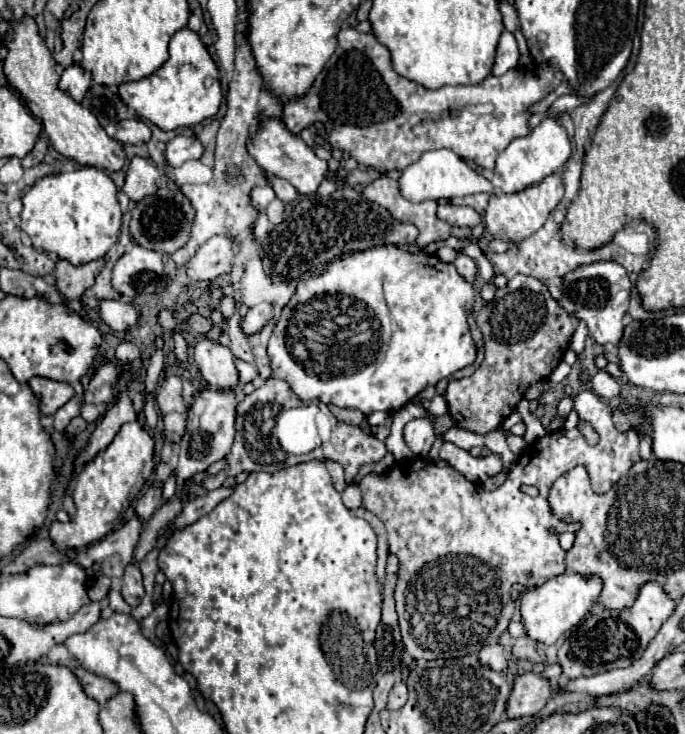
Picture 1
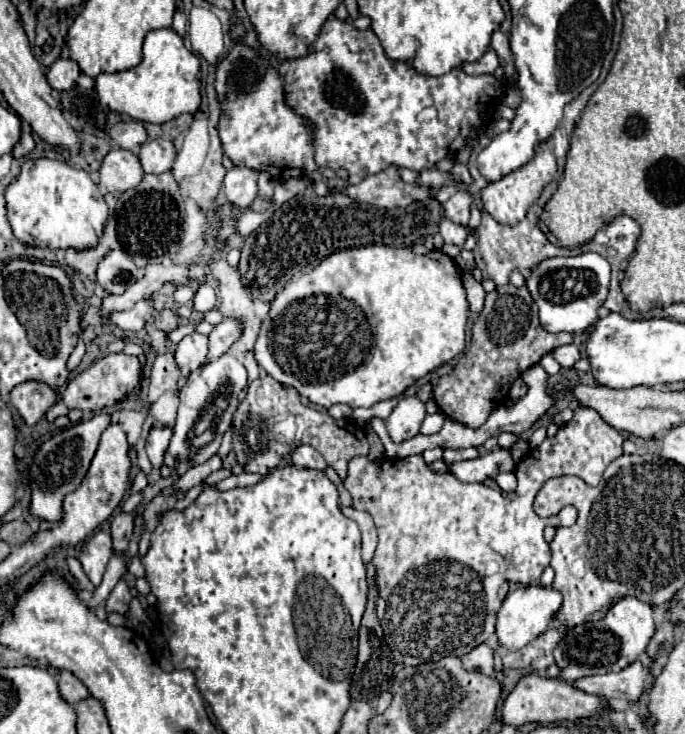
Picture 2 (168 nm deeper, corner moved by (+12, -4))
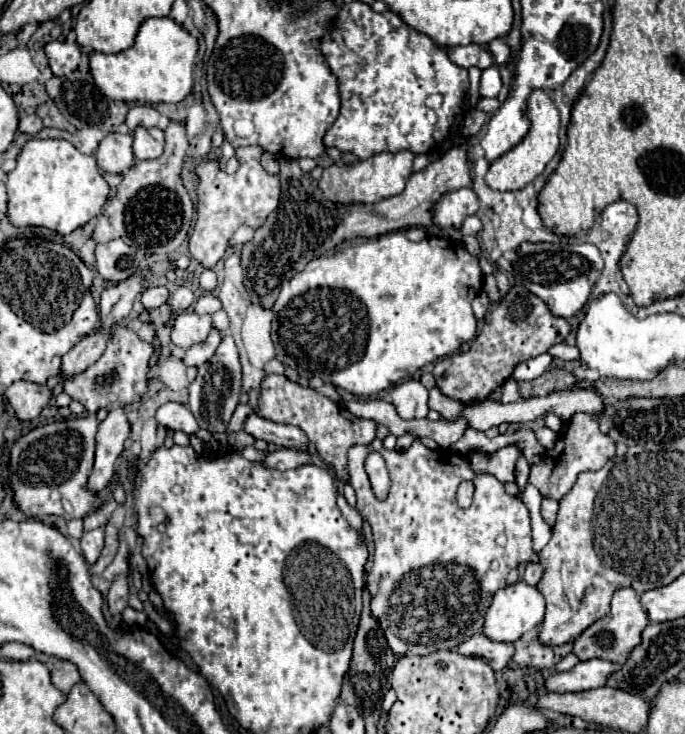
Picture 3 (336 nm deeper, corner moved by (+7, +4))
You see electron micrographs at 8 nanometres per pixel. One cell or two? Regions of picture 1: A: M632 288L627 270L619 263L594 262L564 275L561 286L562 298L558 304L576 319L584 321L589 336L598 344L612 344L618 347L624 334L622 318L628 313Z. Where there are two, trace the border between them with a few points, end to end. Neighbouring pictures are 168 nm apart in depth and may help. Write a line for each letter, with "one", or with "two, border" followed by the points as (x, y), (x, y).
A: one

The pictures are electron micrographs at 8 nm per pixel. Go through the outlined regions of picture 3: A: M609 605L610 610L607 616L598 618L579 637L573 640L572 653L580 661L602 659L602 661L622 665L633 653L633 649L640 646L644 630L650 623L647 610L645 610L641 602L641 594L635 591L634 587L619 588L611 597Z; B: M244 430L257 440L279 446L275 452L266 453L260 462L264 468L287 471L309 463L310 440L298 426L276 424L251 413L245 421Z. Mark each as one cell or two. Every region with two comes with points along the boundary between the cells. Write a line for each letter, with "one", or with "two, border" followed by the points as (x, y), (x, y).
A: one
B: two, border (279, 449), (281, 447), (292, 447), (308, 452)

